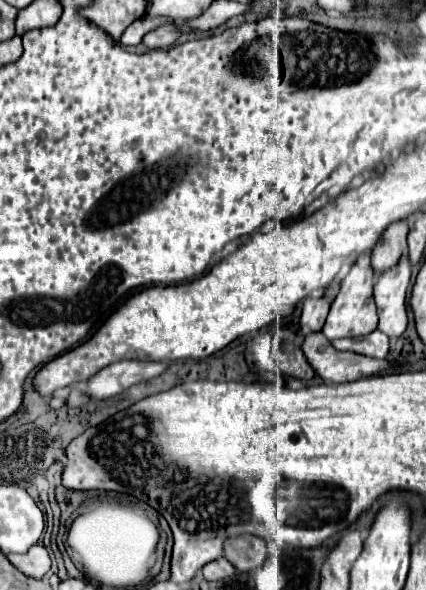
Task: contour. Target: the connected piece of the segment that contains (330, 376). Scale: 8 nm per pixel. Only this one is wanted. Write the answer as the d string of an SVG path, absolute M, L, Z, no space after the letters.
M322 331L308 333L304 337L302 349L314 367L314 371L326 381L326 383L350 383L358 379L372 377L380 371L388 371L392 367L398 367L398 361L390 359L374 359L352 351L338 351L332 349L328 339Z

